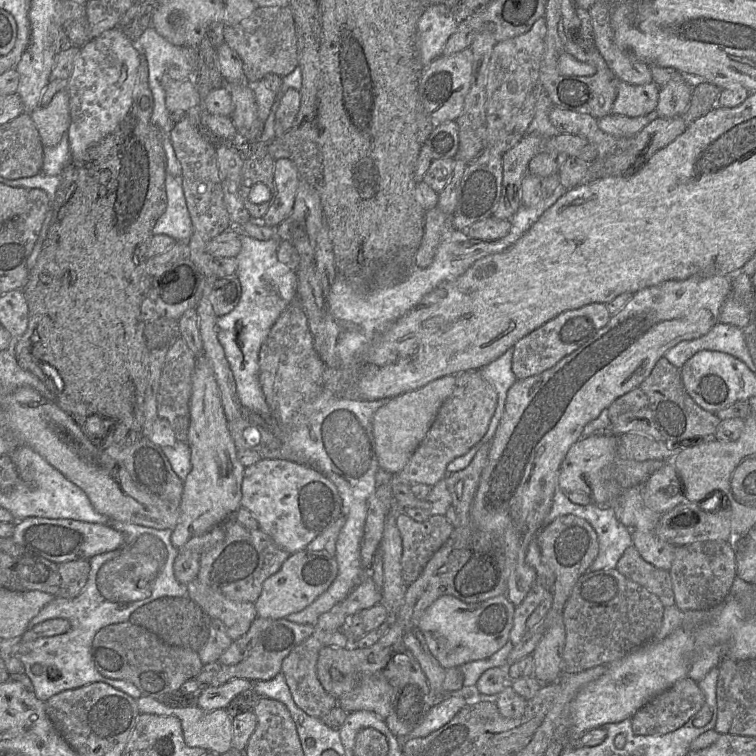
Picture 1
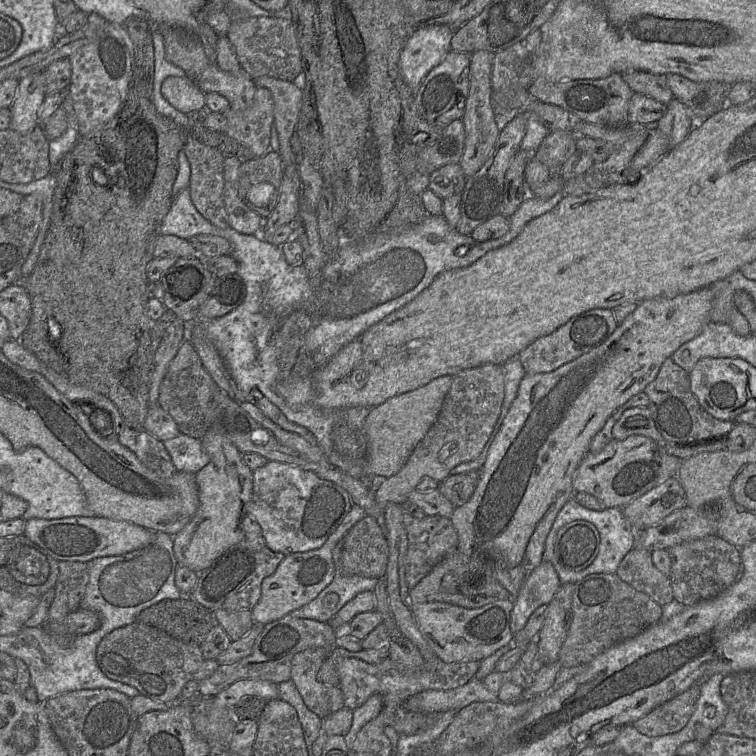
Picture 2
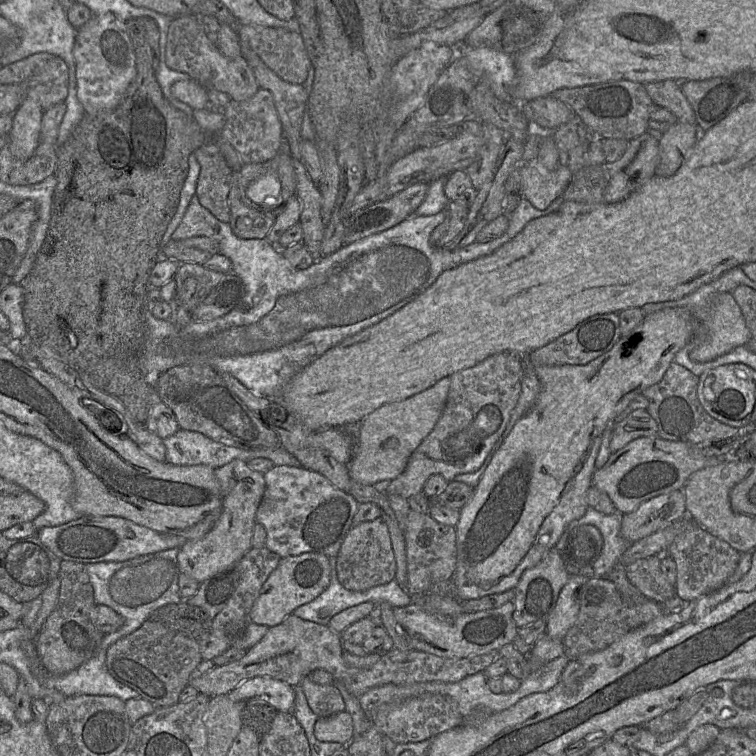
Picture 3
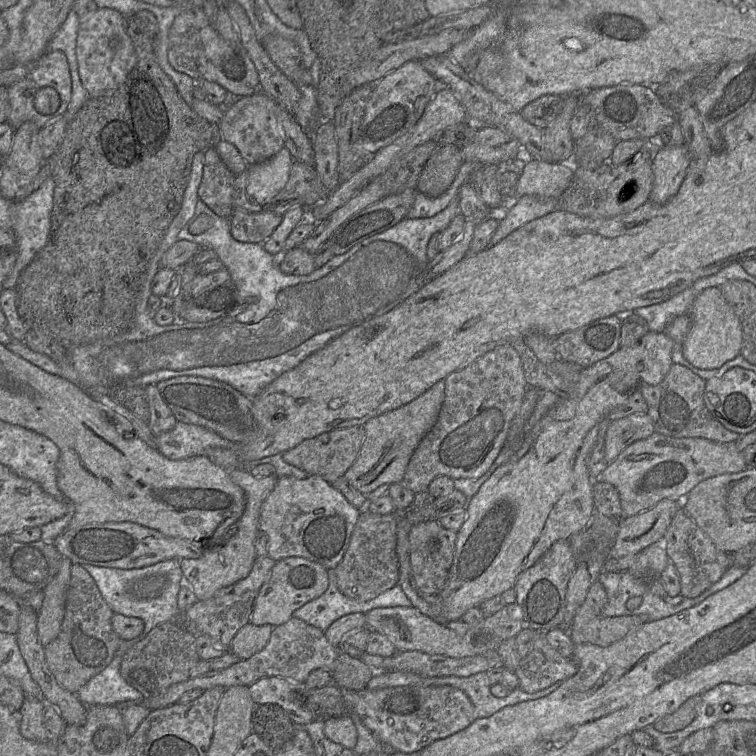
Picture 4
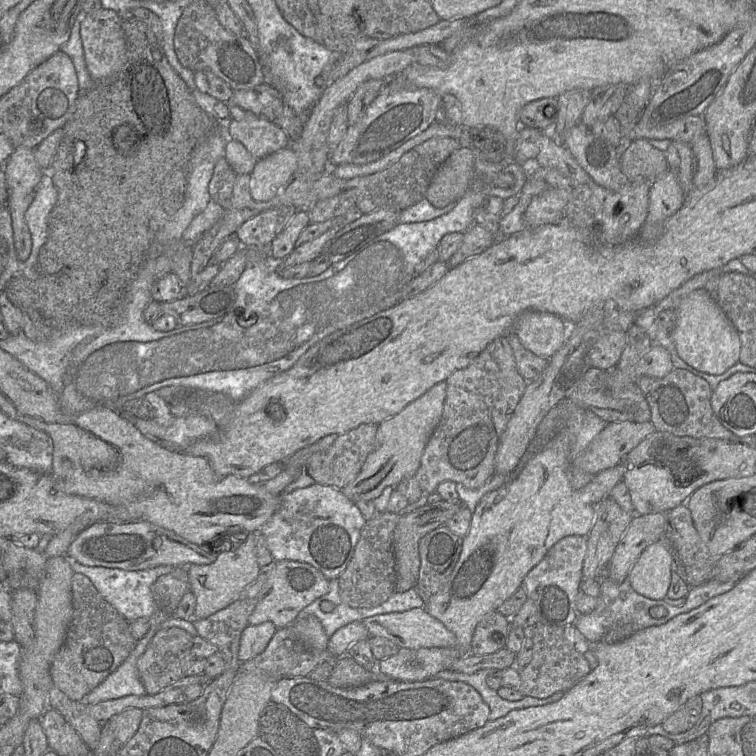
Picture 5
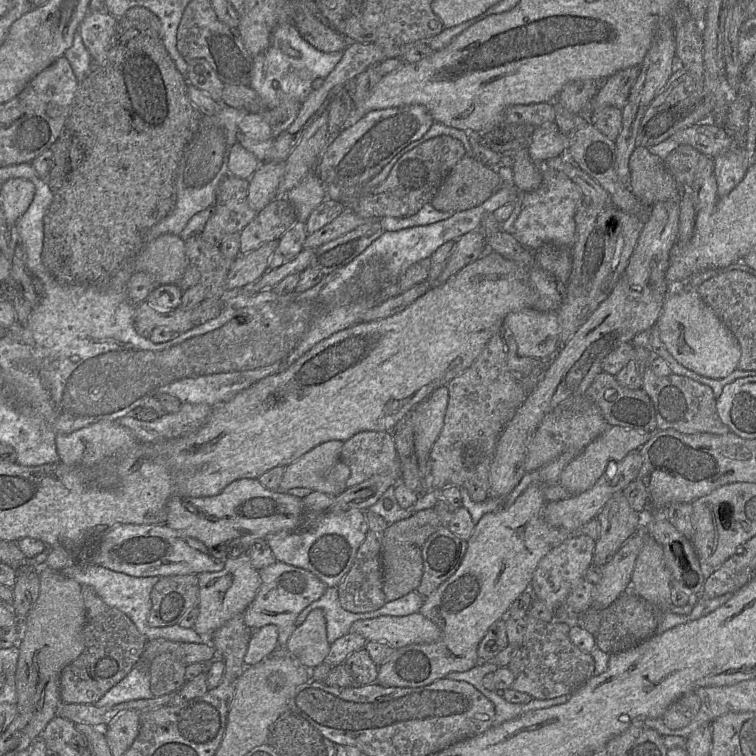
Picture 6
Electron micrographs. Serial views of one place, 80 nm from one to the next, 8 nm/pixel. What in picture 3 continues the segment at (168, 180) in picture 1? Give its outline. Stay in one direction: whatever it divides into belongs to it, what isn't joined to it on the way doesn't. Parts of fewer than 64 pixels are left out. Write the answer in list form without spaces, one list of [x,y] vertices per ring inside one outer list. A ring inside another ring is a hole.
[[[193,196],[183,219],[172,235],[172,239],[180,241],[192,237],[208,237],[213,239],[213,231],[222,229],[217,218],[204,208],[198,198]]]

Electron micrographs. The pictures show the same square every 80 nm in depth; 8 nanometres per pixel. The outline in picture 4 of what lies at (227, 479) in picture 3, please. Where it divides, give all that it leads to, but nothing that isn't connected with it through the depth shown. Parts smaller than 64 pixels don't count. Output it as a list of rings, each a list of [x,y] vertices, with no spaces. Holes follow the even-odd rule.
[[[239,466],[228,470],[230,479],[245,493],[245,508],[240,519],[230,529],[235,533],[224,544],[214,545],[210,538],[205,540],[202,555],[196,559],[183,558],[179,560],[185,583],[194,593],[197,600],[206,600],[218,590],[230,586],[250,573],[255,558],[255,537],[259,530],[259,513],[264,500],[275,487],[277,476],[257,477],[251,474],[248,467]]]

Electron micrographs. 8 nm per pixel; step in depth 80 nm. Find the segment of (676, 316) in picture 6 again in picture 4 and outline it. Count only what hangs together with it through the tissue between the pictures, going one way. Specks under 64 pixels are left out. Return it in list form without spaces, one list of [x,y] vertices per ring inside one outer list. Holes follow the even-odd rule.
[[[718,287],[704,289],[695,298],[689,315],[691,327],[683,341],[683,355],[692,365],[706,370],[716,369],[741,353],[741,322]]]

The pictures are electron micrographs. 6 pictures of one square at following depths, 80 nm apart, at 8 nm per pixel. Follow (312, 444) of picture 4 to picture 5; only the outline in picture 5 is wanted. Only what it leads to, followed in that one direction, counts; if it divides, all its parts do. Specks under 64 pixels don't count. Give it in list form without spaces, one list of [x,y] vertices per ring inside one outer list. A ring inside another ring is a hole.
[[[360,424],[355,429],[338,435],[328,449],[310,456],[304,470],[315,483],[342,489],[358,476],[367,456],[375,449],[377,428],[376,424]]]

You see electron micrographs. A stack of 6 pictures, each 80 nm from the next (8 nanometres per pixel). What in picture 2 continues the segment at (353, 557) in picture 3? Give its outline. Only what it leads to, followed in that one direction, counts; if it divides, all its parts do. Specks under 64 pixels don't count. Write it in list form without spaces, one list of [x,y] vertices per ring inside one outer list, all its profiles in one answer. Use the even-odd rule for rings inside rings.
[[[366,515],[350,528],[341,543],[344,574],[384,579],[389,546],[375,517]]]

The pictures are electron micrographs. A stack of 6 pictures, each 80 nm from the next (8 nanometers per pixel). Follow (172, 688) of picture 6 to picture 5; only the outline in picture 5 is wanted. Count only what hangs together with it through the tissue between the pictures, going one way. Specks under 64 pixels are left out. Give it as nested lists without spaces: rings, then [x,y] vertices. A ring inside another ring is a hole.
[[[181,628],[159,629],[144,653],[137,660],[139,678],[146,690],[146,694],[155,695],[170,684],[186,677],[186,671],[194,662],[191,653],[193,638],[187,631]]]

